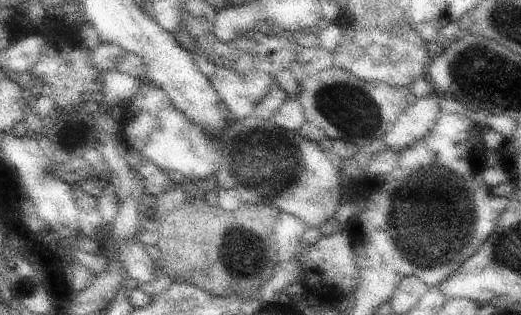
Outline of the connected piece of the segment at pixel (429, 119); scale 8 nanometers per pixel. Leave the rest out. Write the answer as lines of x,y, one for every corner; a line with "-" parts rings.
434,93
432,97
422,97
414,105
410,105
394,123
394,127
388,131
388,135
382,139
384,145
390,151
402,153
404,149
414,147
418,141
426,139
432,129
436,127
436,121
440,117
440,95

